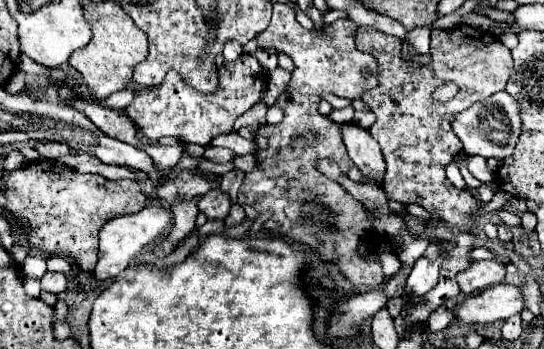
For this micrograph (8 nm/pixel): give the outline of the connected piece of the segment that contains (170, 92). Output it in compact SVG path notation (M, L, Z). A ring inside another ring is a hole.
M241 55L235 61L235 67L231 63L225 63L219 69L219 91L215 95L201 95L193 87L185 85L181 77L175 71L169 71L161 85L155 87L143 87L139 83L129 83L127 89L135 89L137 95L131 101L131 105L125 109L131 119L139 125L139 129L145 133L149 141L157 141L163 135L175 137L183 143L197 143L207 145L211 139L215 139L221 133L229 133L233 129L235 121L235 99L237 95L245 97L243 101L249 101L247 105L255 105L257 93L261 93L261 65L253 55ZM233 79L237 79L245 85L233 85Z

